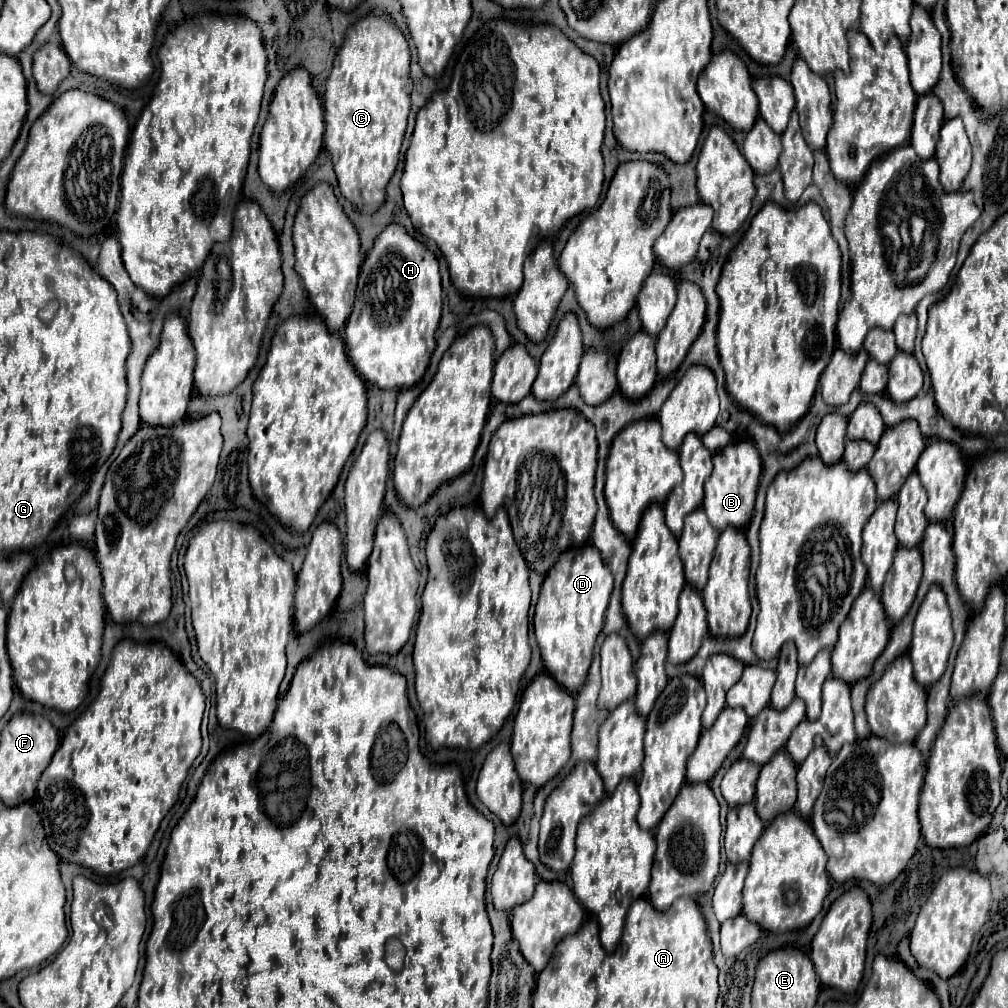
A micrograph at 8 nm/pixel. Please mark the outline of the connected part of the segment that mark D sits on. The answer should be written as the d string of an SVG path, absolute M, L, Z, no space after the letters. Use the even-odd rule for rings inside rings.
M591 544L565 550L543 580L537 602L537 620L533 618L535 636L545 668L569 692L577 692L585 684L611 590L613 576L607 570L599 550Z

